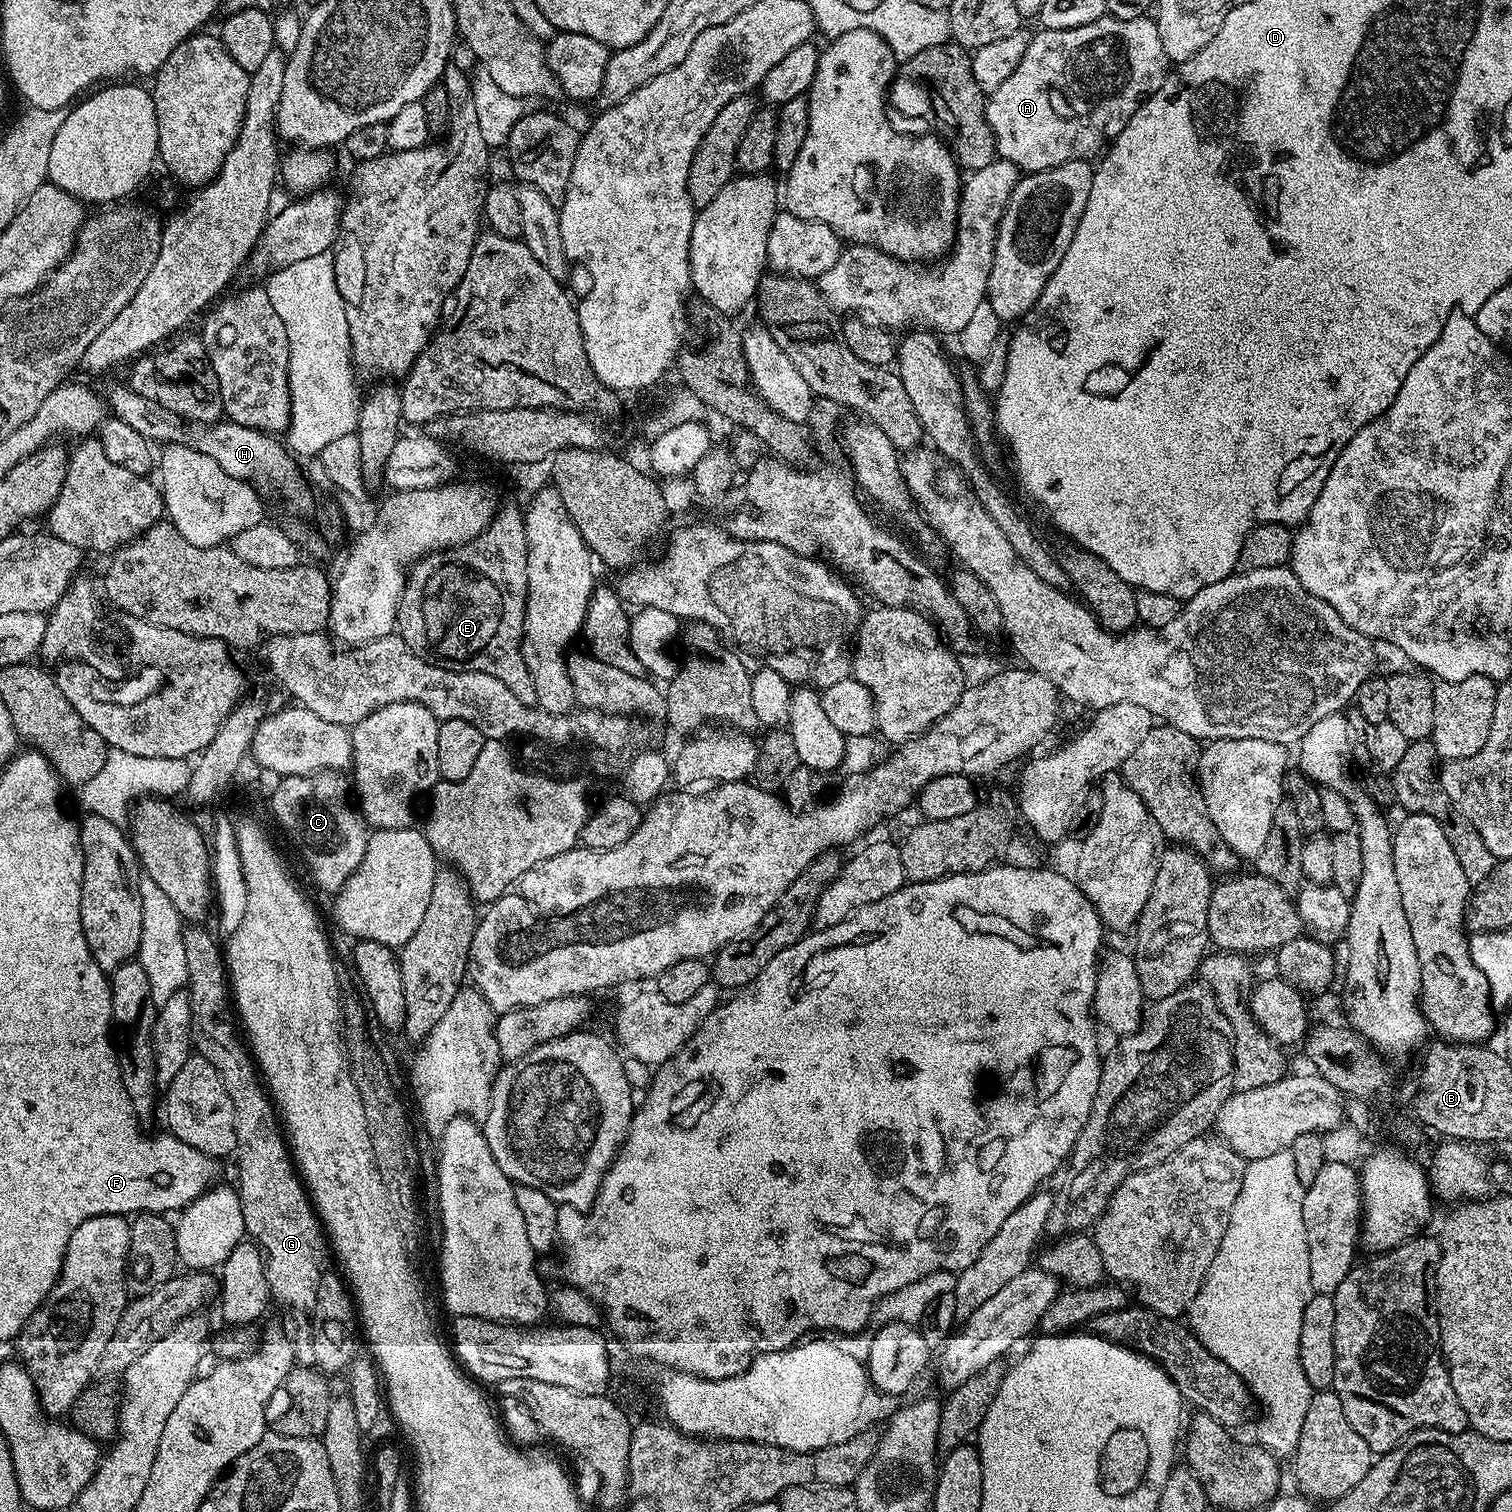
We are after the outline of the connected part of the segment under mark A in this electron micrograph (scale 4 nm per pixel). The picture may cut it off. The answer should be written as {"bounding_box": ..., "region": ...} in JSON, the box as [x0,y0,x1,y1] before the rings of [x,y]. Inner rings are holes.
{"bounding_box":[984,14,1170,174],"region":[[[1106,14],[1094,22],[1086,22],[1086,26],[1074,26],[1070,30],[1046,28],[1037,33],[1029,39],[1026,54],[1022,54],[1022,62],[1018,62],[1018,70],[990,93],[984,109],[996,140],[997,157],[1008,160],[1028,174],[1044,172],[1071,160],[1095,157],[1116,139],[1145,100],[1160,89],[1170,71],[1158,26],[1155,19],[1148,16],[1119,20]]]}

